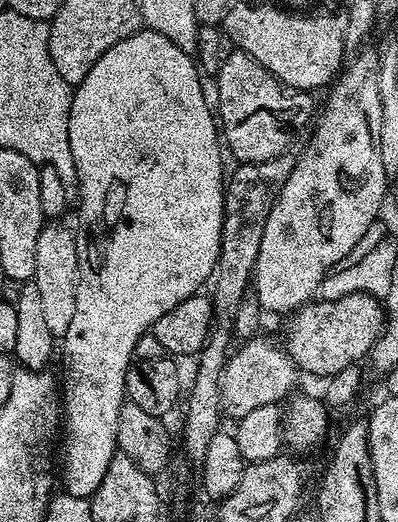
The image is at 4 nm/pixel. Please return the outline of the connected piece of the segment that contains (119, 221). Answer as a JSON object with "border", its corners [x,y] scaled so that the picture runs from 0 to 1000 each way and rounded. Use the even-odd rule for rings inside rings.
{"border":[[[357,54],[344,63],[319,69],[319,77],[299,77],[299,84],[289,84],[279,92],[269,92],[269,100],[259,100],[259,107],[249,107],[249,115],[239,115],[239,130],[229,130],[229,138],[219,138],[219,146],[183,172],[183,197],[173,209],[173,274],[178,276],[178,299],[188,299],[188,330],[198,337],[198,360],[204,375],[198,381],[198,397],[204,395],[204,441],[198,439],[198,454],[193,458],[193,481],[198,483],[198,544],[188,559],[188,605],[178,613],[178,628],[168,628],[158,661],[163,661],[163,732],[158,724],[158,854],[163,847],[163,887],[148,893],[148,923],[158,929],[161,944],[178,950],[198,950],[201,954],[231,956],[234,944],[249,935],[249,927],[259,927],[259,912],[269,912],[269,897],[279,889],[284,872],[296,868],[294,830],[299,828],[299,805],[304,803],[304,785],[319,768],[314,751],[314,722],[324,711],[329,695],[339,686],[339,659],[362,640],[377,638],[389,621],[389,613],[399,613],[399,605],[412,605],[417,598],[430,598],[430,590],[440,590],[440,582],[460,582],[460,575],[470,575],[482,563],[497,561],[508,554],[505,546],[523,542],[535,531],[535,517],[545,511],[545,492],[550,490],[550,467],[555,466],[555,439],[560,437],[560,421],[565,420],[565,352],[570,347],[570,324],[555,312],[555,287],[560,295],[560,272],[550,262],[550,234],[540,224],[538,213],[530,209],[530,195],[515,190],[515,172],[505,167],[508,144],[500,140],[500,128],[482,109],[450,94],[440,84],[430,84],[430,77],[420,77],[420,69],[410,69],[399,61],[372,54]]]}

